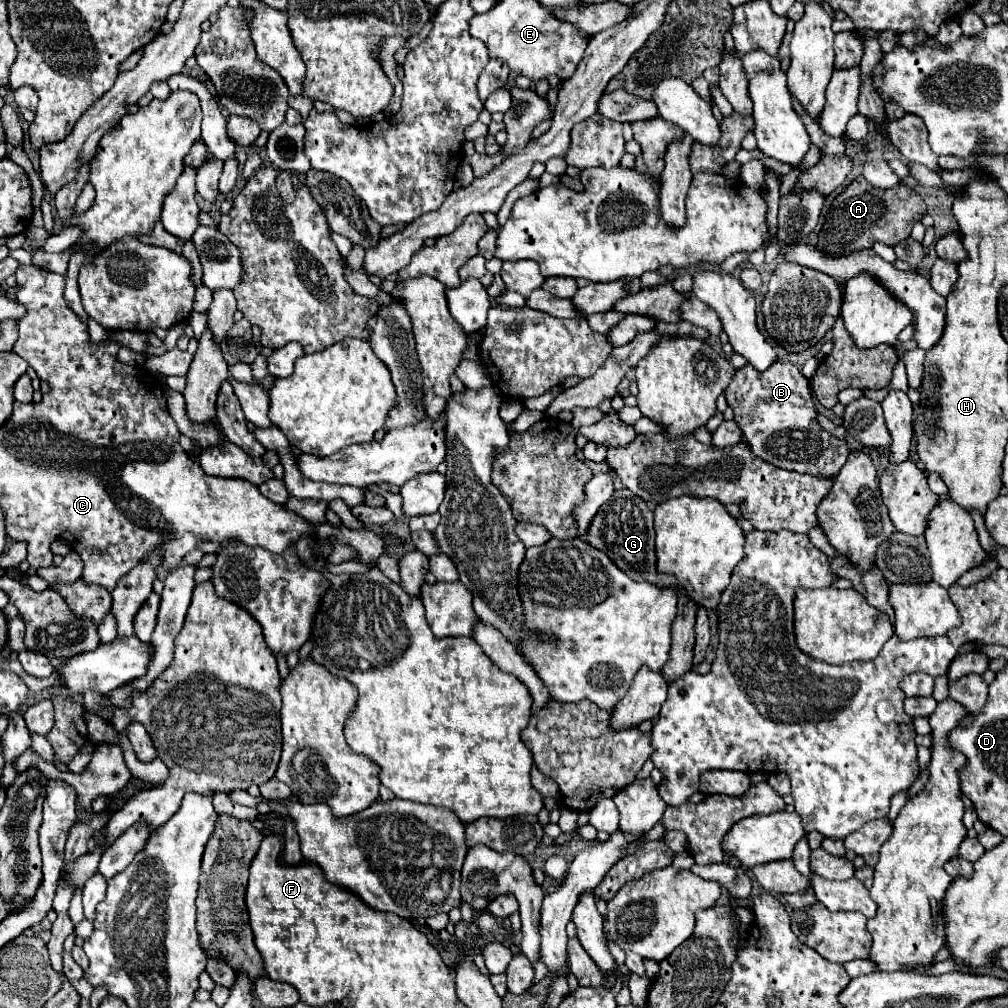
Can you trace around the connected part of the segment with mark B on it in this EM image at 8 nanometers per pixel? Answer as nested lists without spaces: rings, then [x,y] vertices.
[[[776,360],[768,370],[758,372],[750,364],[740,368],[726,388],[726,400],[734,410],[734,420],[744,432],[754,454],[778,468],[832,476],[844,466],[848,446],[818,424],[818,410],[812,400],[808,378],[790,362]]]

